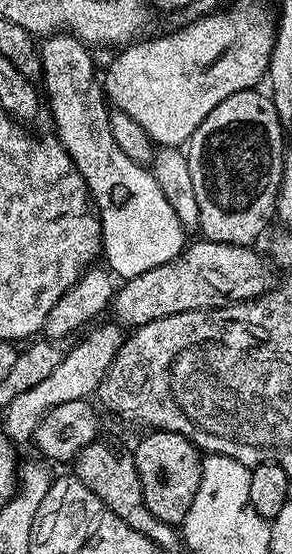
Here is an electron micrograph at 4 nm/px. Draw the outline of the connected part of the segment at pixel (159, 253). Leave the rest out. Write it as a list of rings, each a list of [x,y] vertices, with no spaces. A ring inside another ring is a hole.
[[[68,33],[50,35],[40,44],[41,75],[45,79],[43,95],[47,100],[47,111],[53,114],[53,123],[57,126],[55,138],[61,142],[63,149],[73,159],[78,173],[85,179],[89,193],[95,200],[97,214],[101,216],[101,245],[103,259],[108,270],[122,280],[135,277],[139,273],[147,273],[147,269],[155,269],[175,258],[187,246],[187,231],[182,227],[175,210],[167,203],[163,189],[156,183],[152,170],[148,166],[131,161],[119,145],[115,145],[115,137],[111,137],[109,124],[110,108],[99,77],[93,73],[93,59],[90,48],[80,39]]]

